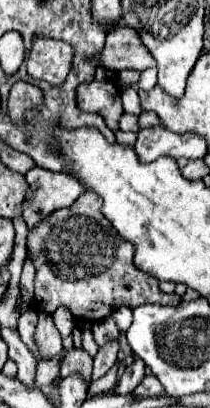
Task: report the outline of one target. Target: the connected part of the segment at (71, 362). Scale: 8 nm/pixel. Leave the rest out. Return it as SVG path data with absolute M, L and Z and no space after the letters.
M71 349L67 351L61 363L61 377L79 373L85 383L91 383L91 369L93 369L93 359L83 349Z

